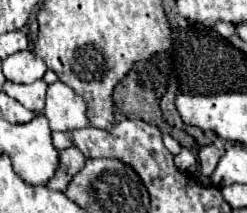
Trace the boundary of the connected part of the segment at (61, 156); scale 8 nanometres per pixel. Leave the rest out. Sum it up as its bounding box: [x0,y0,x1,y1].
[46,148,86,192]

